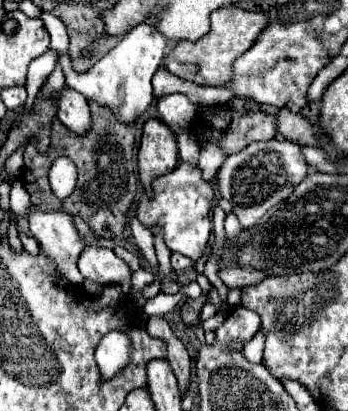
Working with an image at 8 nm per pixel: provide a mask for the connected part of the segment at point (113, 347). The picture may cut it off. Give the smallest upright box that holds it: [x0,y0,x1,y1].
[95,329,133,381]

